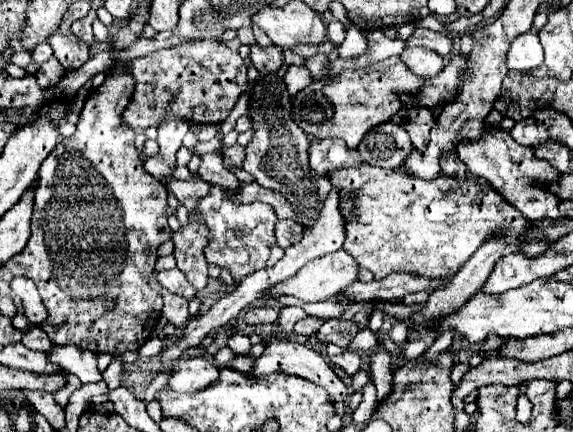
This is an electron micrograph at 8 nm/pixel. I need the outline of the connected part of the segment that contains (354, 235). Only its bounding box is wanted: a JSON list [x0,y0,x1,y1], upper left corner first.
[329,164,549,280]

